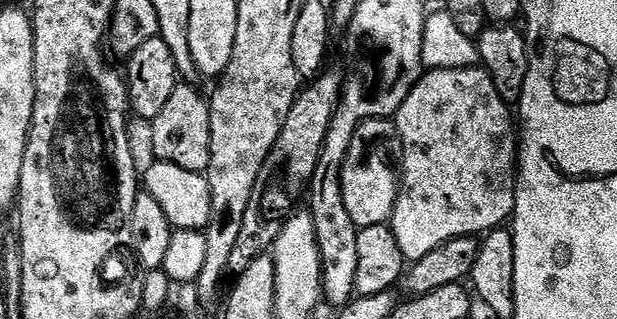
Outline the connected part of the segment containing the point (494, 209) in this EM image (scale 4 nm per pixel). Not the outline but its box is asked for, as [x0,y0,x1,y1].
[389,66,517,263]

